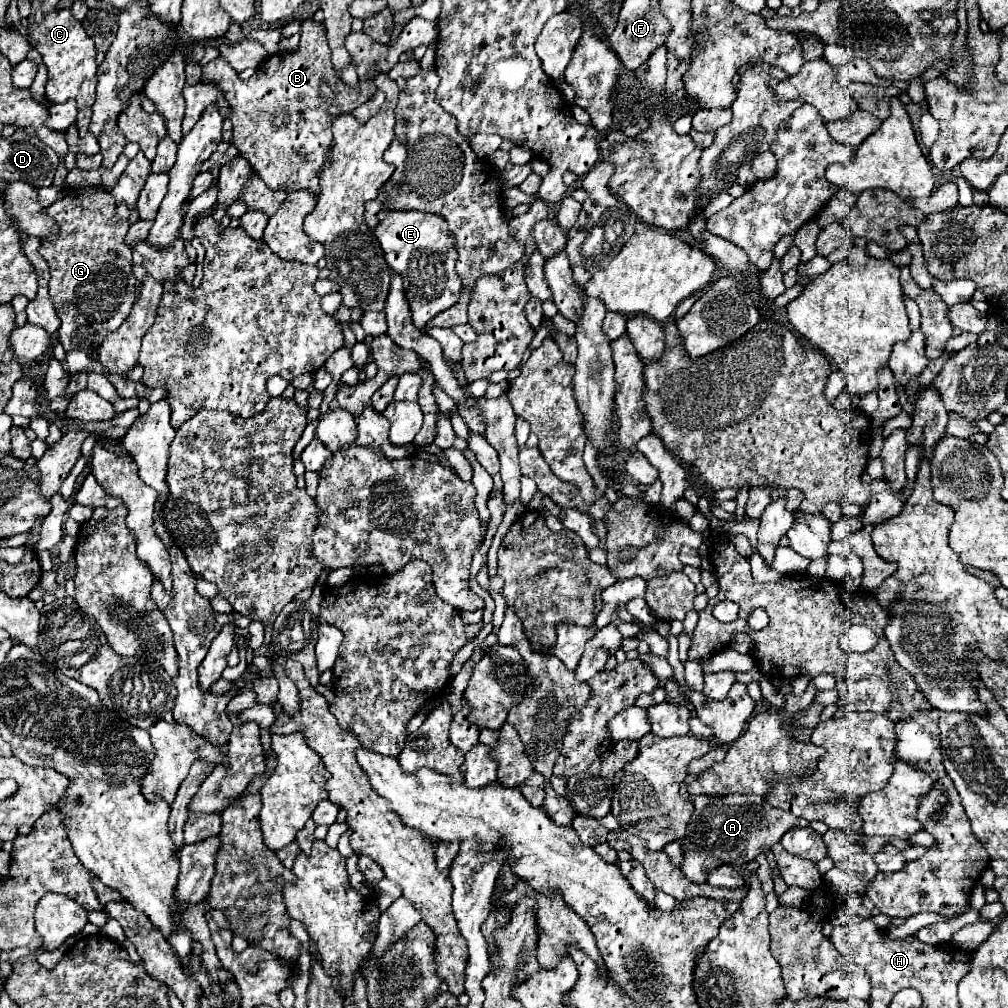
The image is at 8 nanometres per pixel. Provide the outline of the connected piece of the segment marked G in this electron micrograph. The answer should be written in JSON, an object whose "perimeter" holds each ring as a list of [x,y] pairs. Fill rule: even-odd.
{"perimeter":[[[102,187],[66,189],[66,197],[48,207],[60,227],[58,241],[42,241],[40,255],[50,265],[50,297],[62,319],[58,341],[66,351],[100,345],[130,315],[134,303],[132,249],[124,243],[130,211],[118,205]]]}

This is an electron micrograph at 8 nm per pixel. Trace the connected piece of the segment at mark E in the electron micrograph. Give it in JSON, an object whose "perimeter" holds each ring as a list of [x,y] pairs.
{"perimeter":[[[380,211],[374,235],[382,245],[390,269],[402,277],[404,295],[410,305],[412,321],[418,329],[458,301],[462,291],[462,279],[454,269],[458,253],[454,249],[454,239],[440,215],[418,211]]]}

